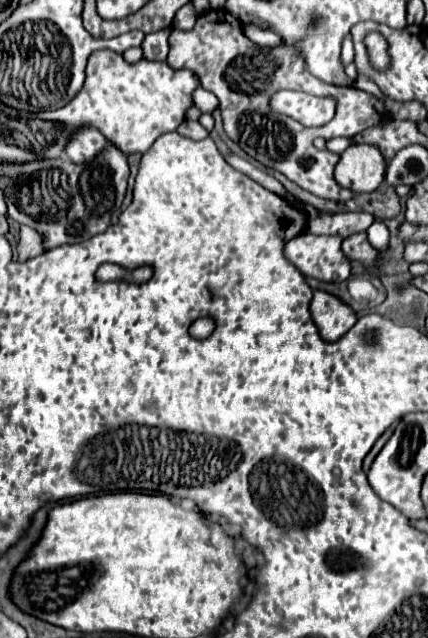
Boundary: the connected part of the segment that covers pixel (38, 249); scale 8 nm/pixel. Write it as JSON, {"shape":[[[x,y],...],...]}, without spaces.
{"shape":[[[21,226],[21,240],[19,240],[17,252],[19,252],[19,260],[21,262],[43,254],[45,250],[43,250],[43,238],[41,238],[41,234],[37,230],[29,228],[29,226]]]}

